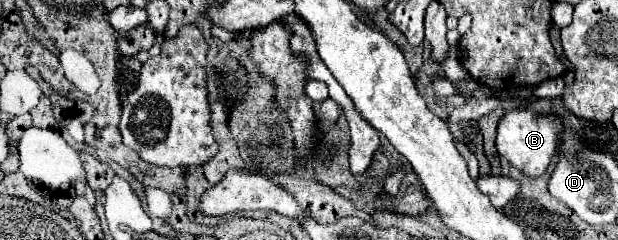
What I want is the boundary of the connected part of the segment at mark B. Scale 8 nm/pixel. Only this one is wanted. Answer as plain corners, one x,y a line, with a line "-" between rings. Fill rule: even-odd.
514,108
514,110
508,110
498,124
496,148
498,148
498,154
504,156
522,174
526,174
528,178
540,178
548,170
550,160
558,150
560,132
564,132
564,124
560,118
552,114
544,116
528,108

